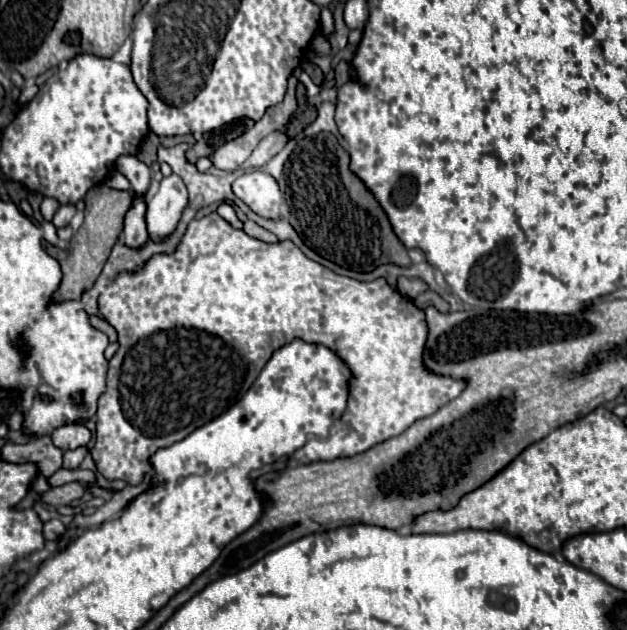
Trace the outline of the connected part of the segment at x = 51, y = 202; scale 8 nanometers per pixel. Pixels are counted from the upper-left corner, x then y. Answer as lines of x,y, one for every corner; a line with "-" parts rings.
49,197
43,199
43,203
41,203
41,213
43,213
43,219
45,219
45,221
51,221
57,209
59,209
59,201
57,201
57,199
49,199

